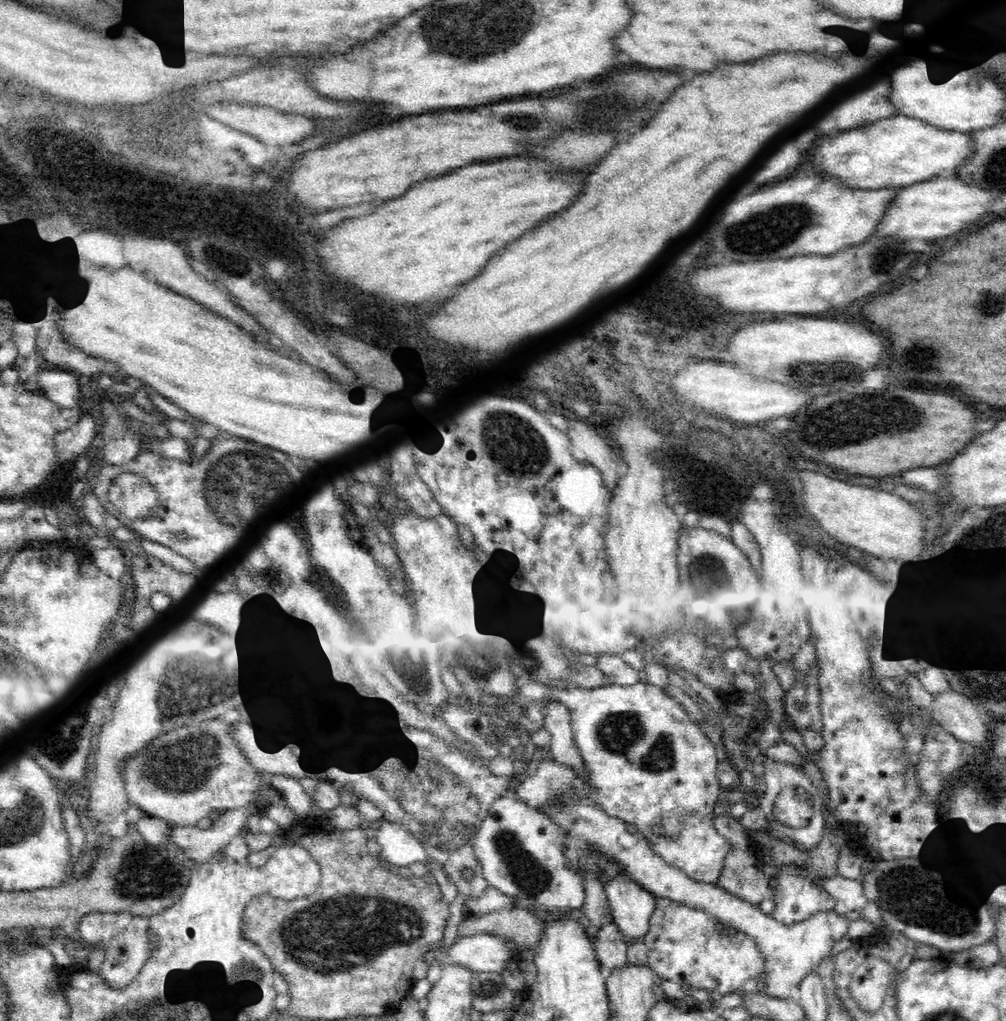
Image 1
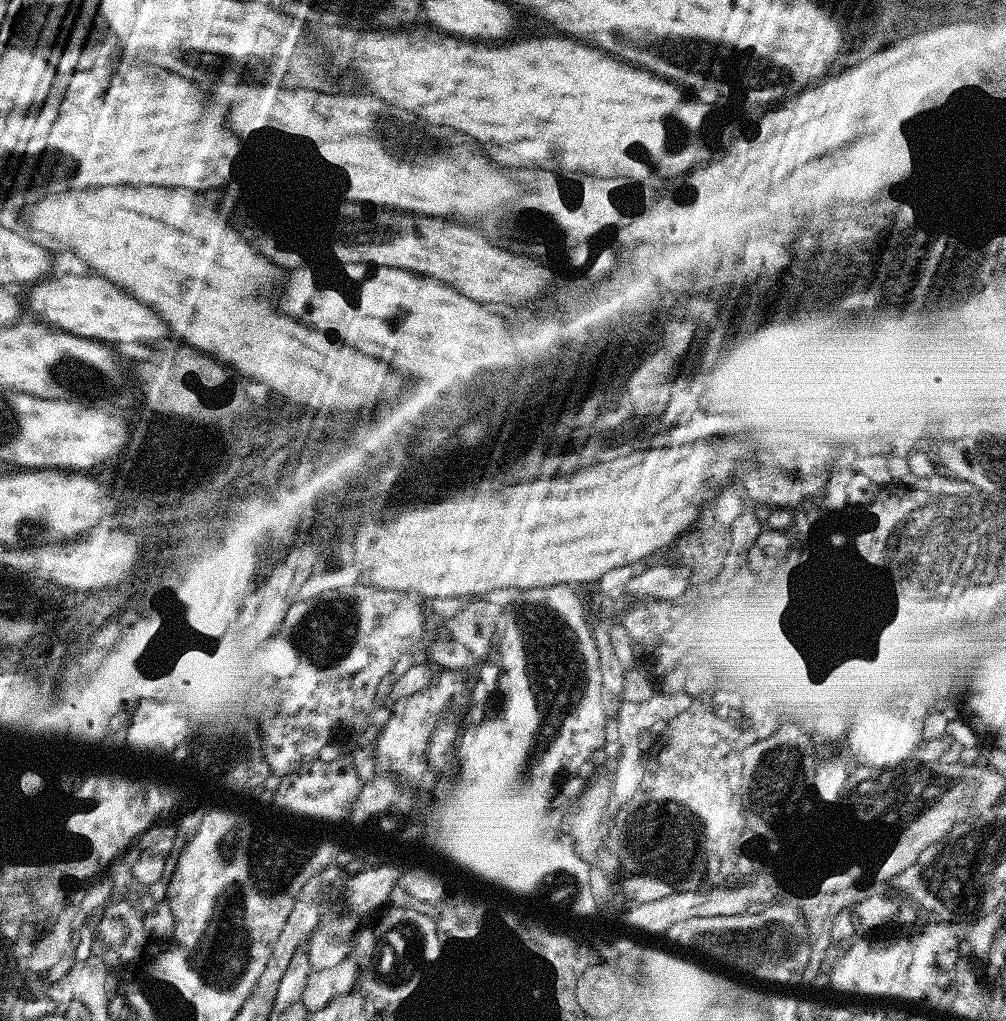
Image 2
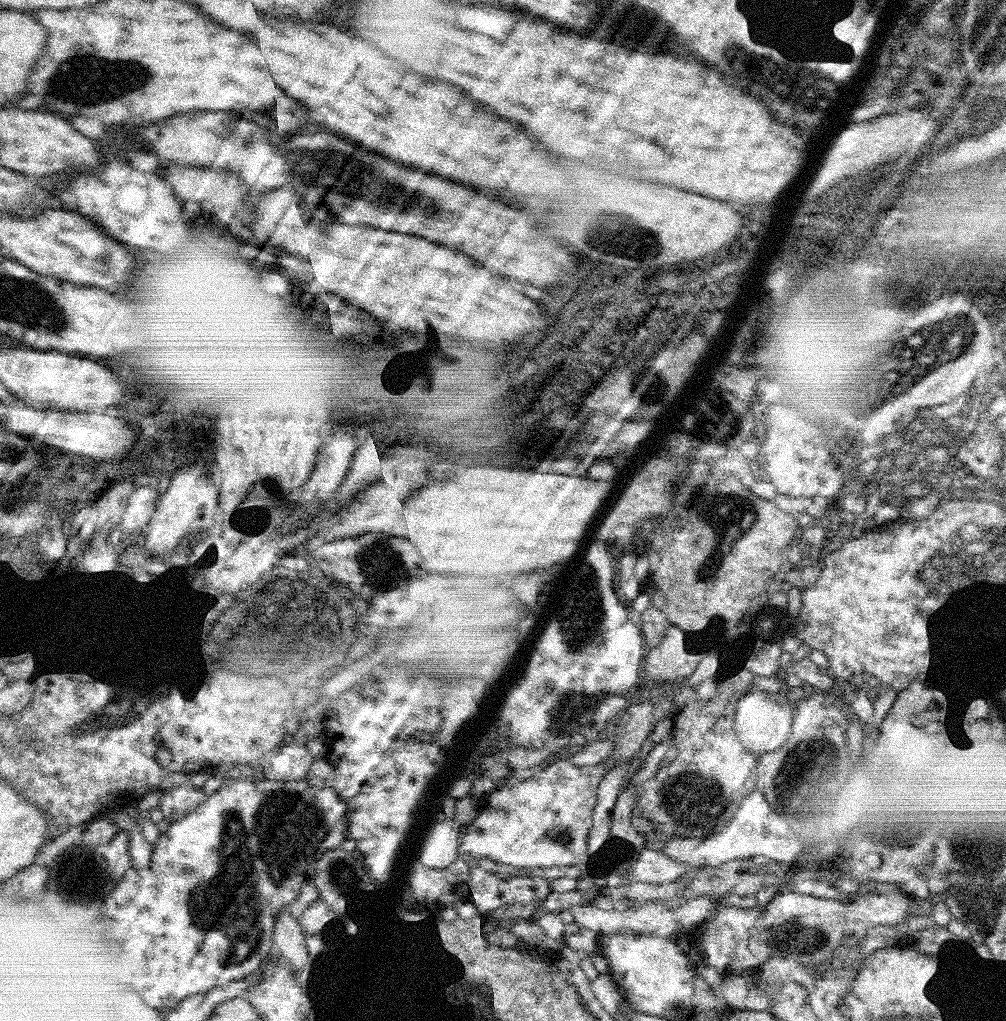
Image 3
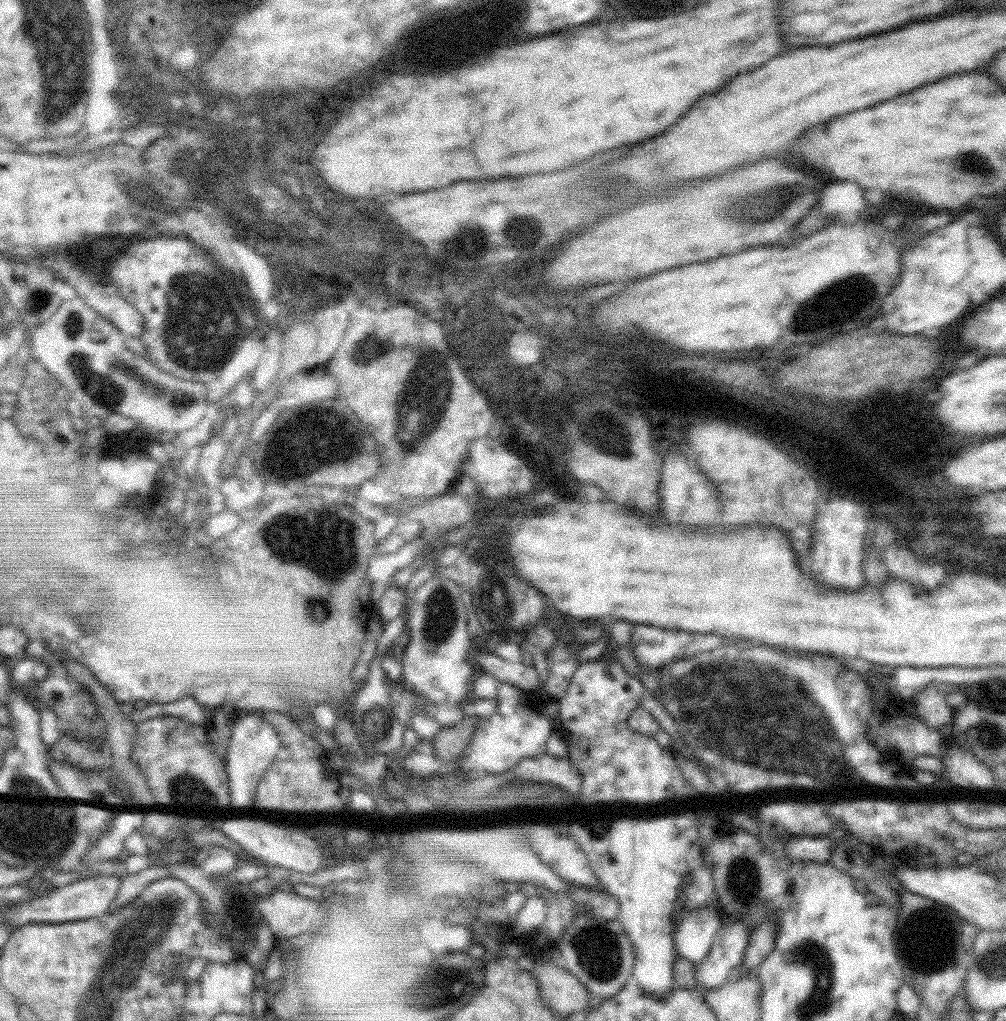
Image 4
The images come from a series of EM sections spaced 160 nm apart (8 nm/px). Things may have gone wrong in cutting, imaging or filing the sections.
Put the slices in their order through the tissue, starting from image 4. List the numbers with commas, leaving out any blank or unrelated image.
4, 3, 2, 1

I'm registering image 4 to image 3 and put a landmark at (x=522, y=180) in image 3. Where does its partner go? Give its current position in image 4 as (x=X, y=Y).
(x=551, y=205)

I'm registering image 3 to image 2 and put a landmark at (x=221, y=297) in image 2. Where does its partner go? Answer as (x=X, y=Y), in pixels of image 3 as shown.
(x=287, y=226)

